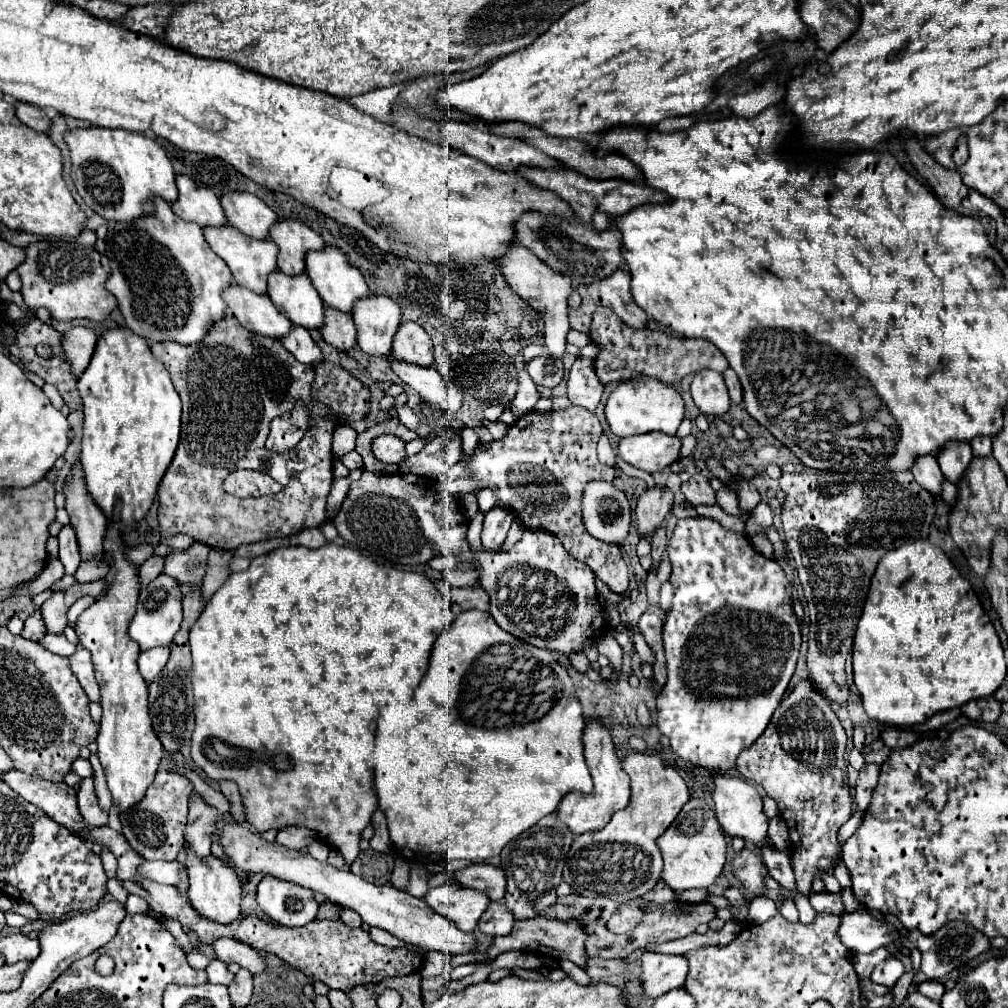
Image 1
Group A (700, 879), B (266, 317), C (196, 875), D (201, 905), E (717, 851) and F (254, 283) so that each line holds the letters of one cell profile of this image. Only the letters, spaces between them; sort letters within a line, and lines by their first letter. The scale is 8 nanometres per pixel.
A E
B
C D
F

